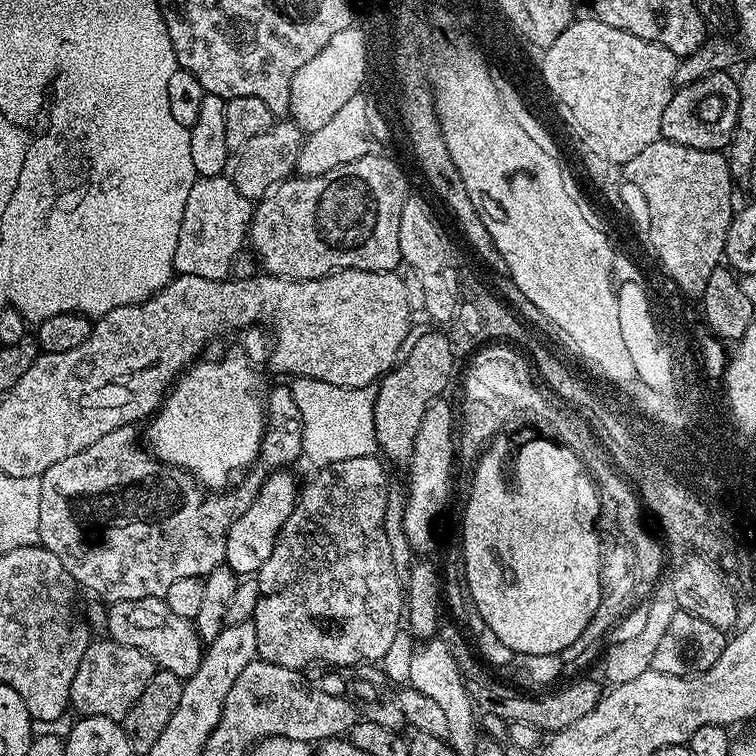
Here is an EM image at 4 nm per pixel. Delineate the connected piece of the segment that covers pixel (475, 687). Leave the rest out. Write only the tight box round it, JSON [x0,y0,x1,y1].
[467,680,598,734]

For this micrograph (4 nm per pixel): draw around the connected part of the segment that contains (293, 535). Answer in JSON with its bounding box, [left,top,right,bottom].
[251,455,406,670]

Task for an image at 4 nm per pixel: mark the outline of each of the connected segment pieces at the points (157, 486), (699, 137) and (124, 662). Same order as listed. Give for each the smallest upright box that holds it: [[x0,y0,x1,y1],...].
[[38,426,262,604],[660,71,739,152],[70,638,158,722]]

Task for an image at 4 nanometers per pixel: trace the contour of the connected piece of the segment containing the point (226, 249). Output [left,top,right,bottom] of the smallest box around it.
[174,175,253,279]

